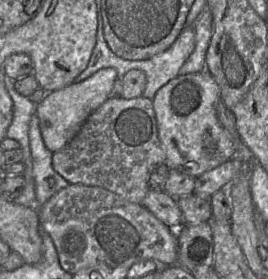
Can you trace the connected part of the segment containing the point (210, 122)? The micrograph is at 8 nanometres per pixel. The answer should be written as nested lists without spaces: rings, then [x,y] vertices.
[[[206,71],[177,76],[161,87],[152,99],[158,136],[165,150],[165,164],[192,177],[199,177],[234,157],[231,136],[220,124],[216,106],[220,89]]]

